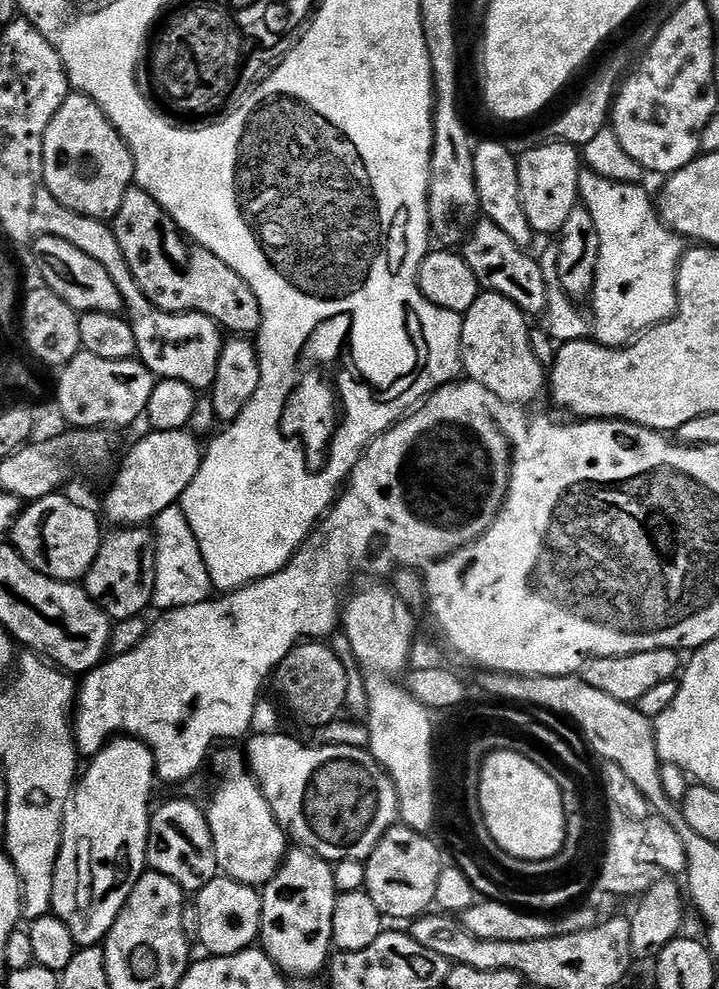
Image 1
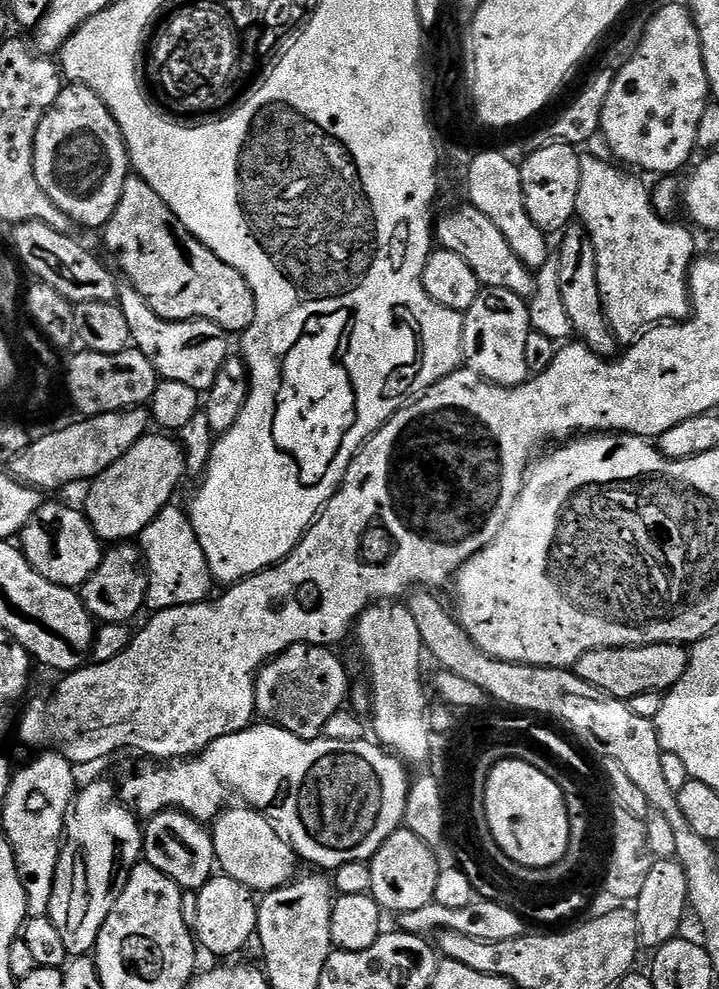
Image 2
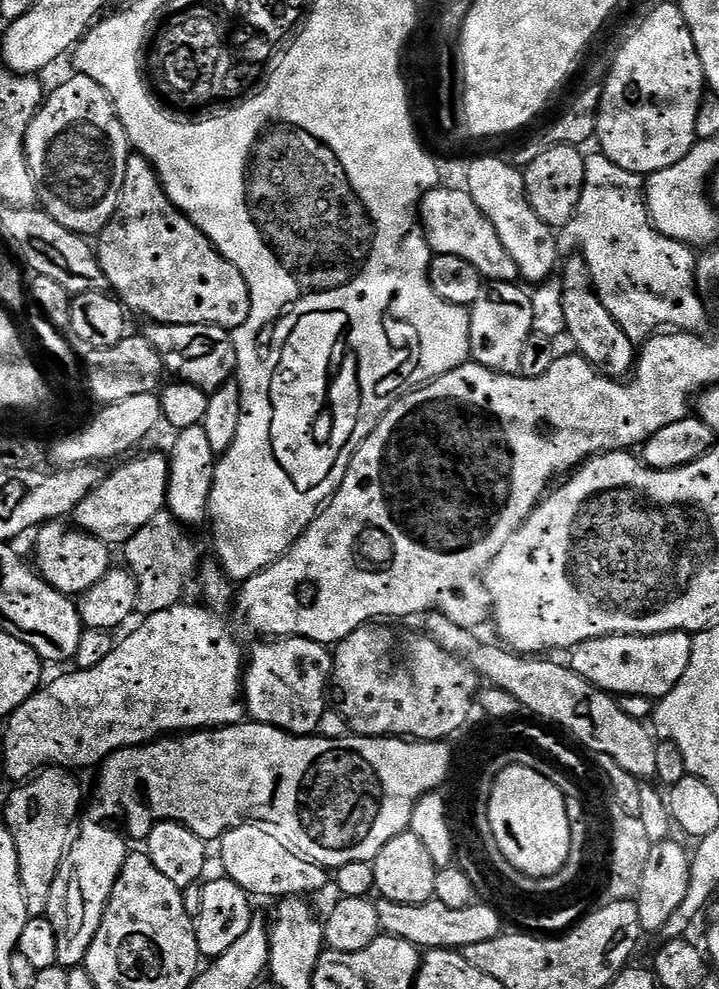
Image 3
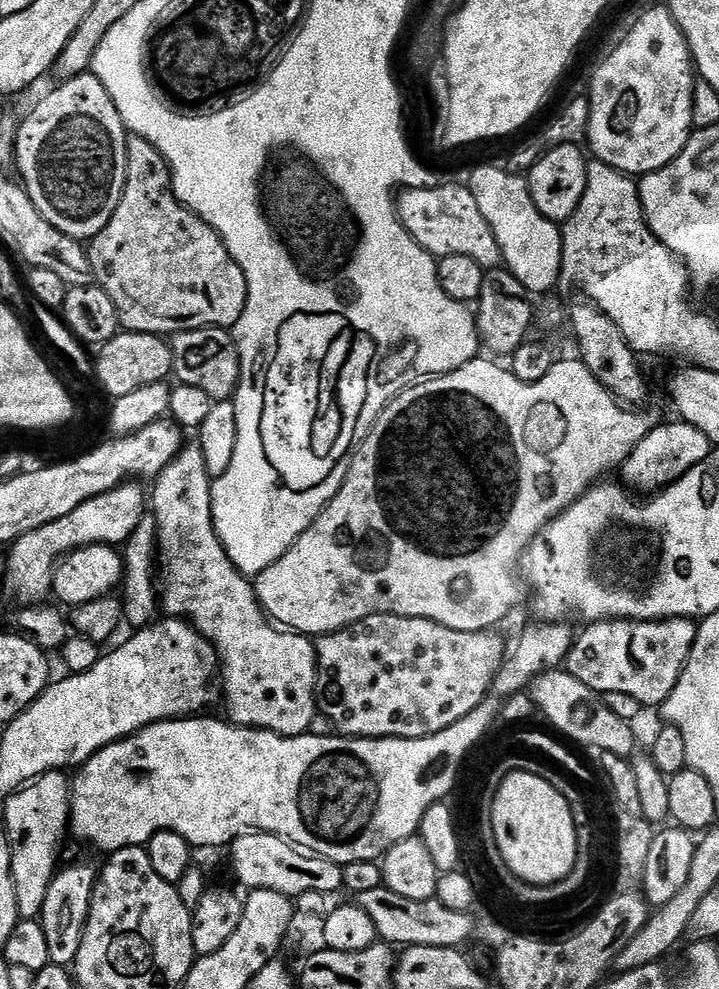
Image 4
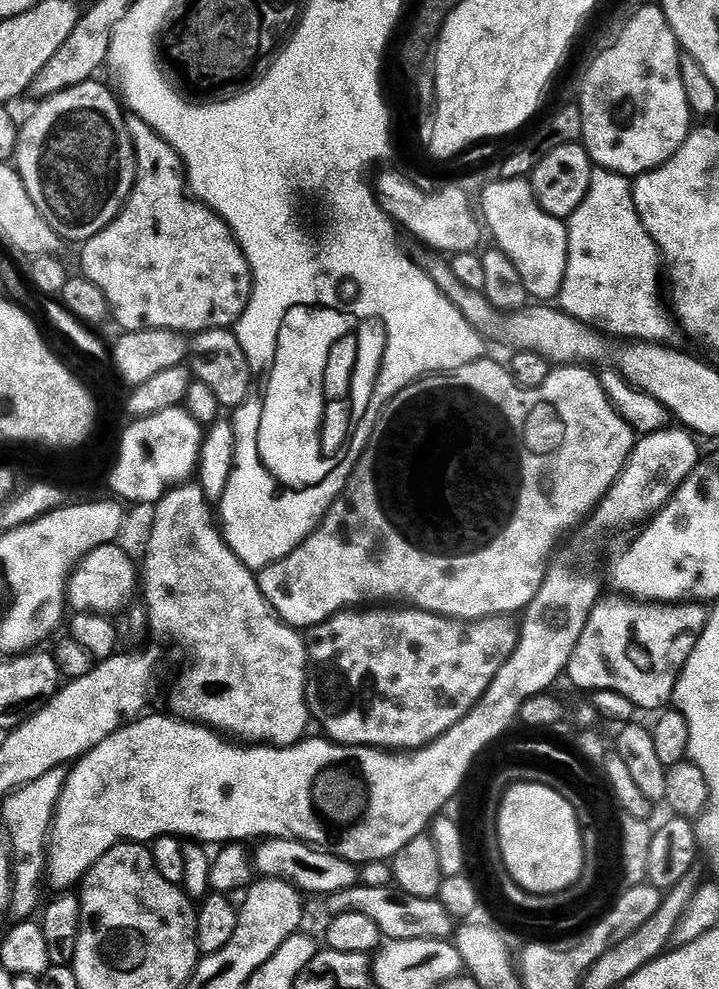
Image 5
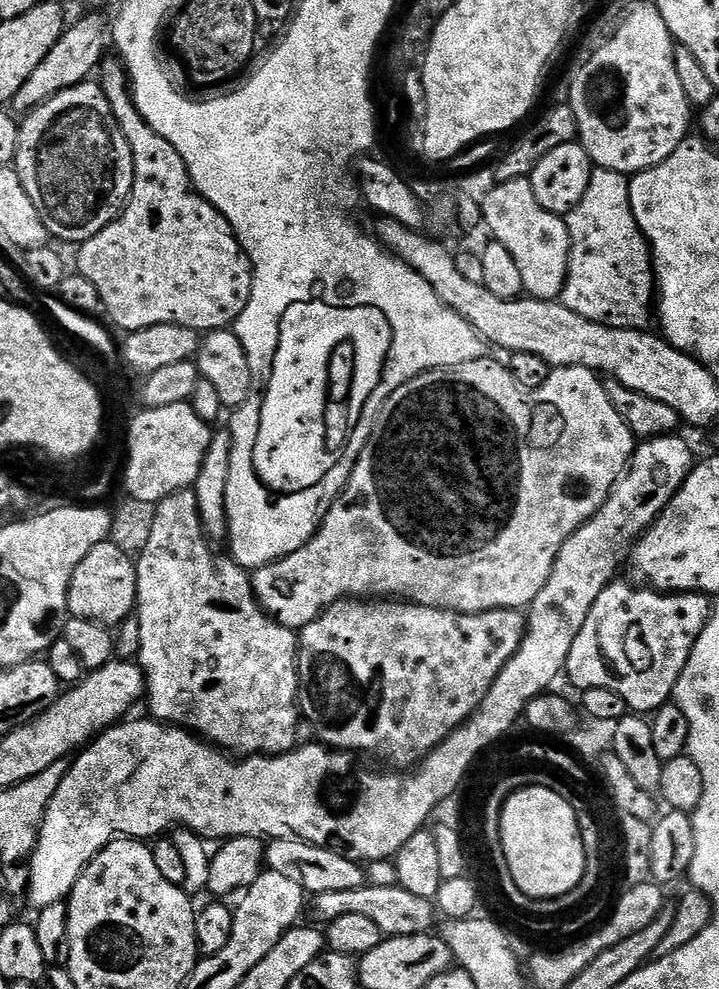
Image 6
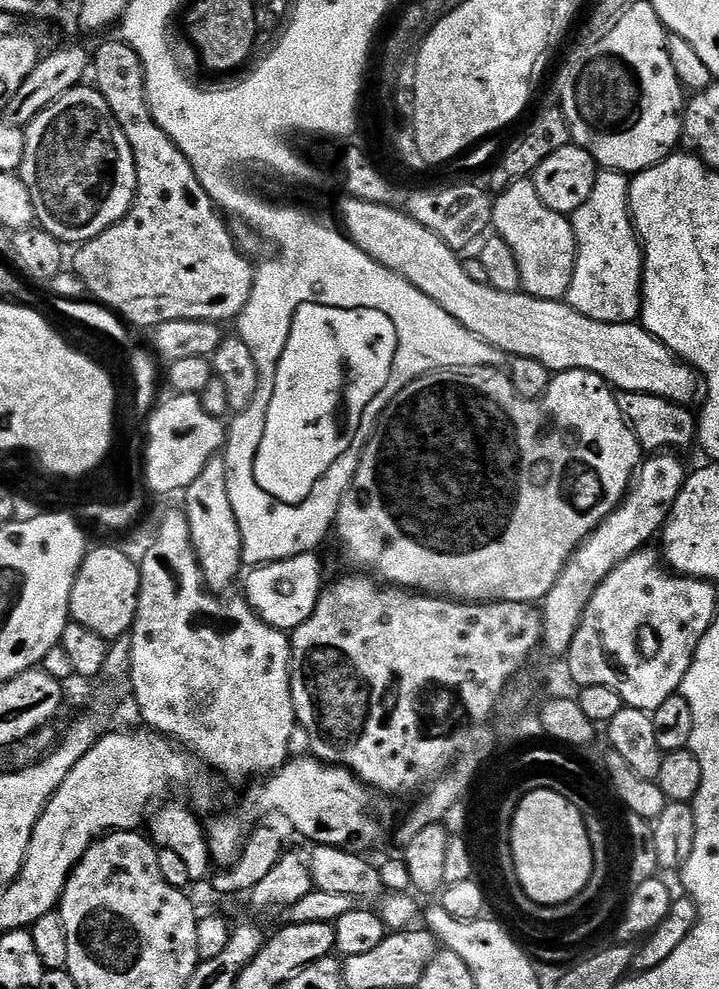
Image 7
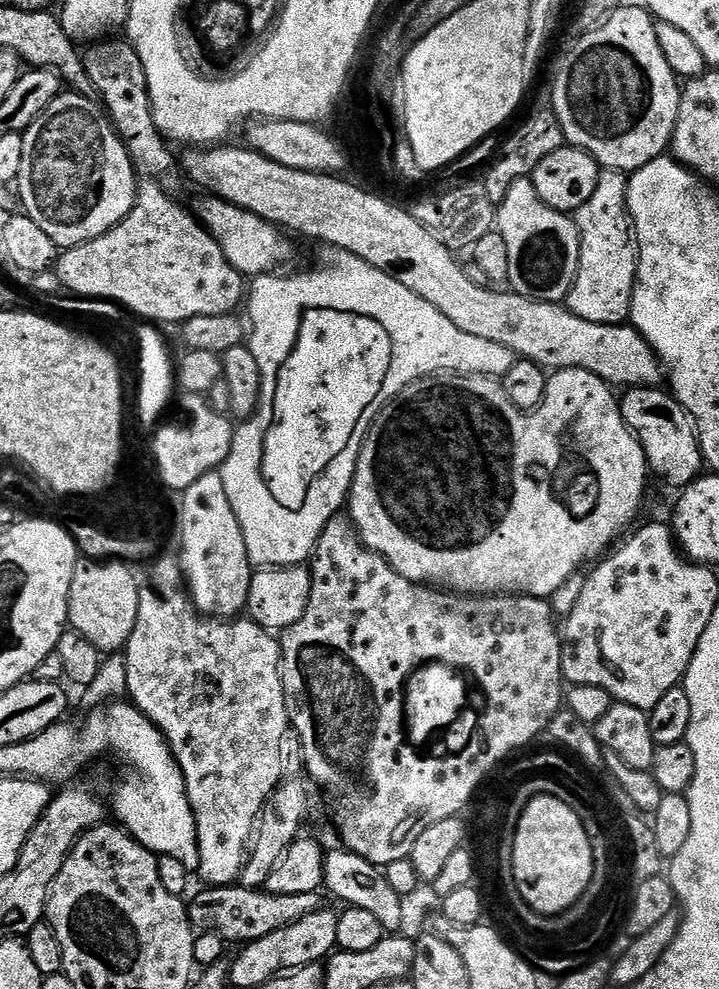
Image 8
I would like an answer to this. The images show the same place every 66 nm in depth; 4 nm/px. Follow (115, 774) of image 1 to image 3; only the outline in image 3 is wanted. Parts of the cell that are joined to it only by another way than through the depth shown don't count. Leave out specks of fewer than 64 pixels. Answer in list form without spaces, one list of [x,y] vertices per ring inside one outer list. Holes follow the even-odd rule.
[[[88,824],[78,836],[79,832],[56,871],[46,913],[50,926],[54,926],[54,938],[58,938],[57,965],[69,970],[83,965],[90,942],[94,942],[94,934],[98,934],[100,914],[106,903],[102,894],[114,890],[114,882],[118,882],[118,874],[130,851],[129,841],[104,824]]]

